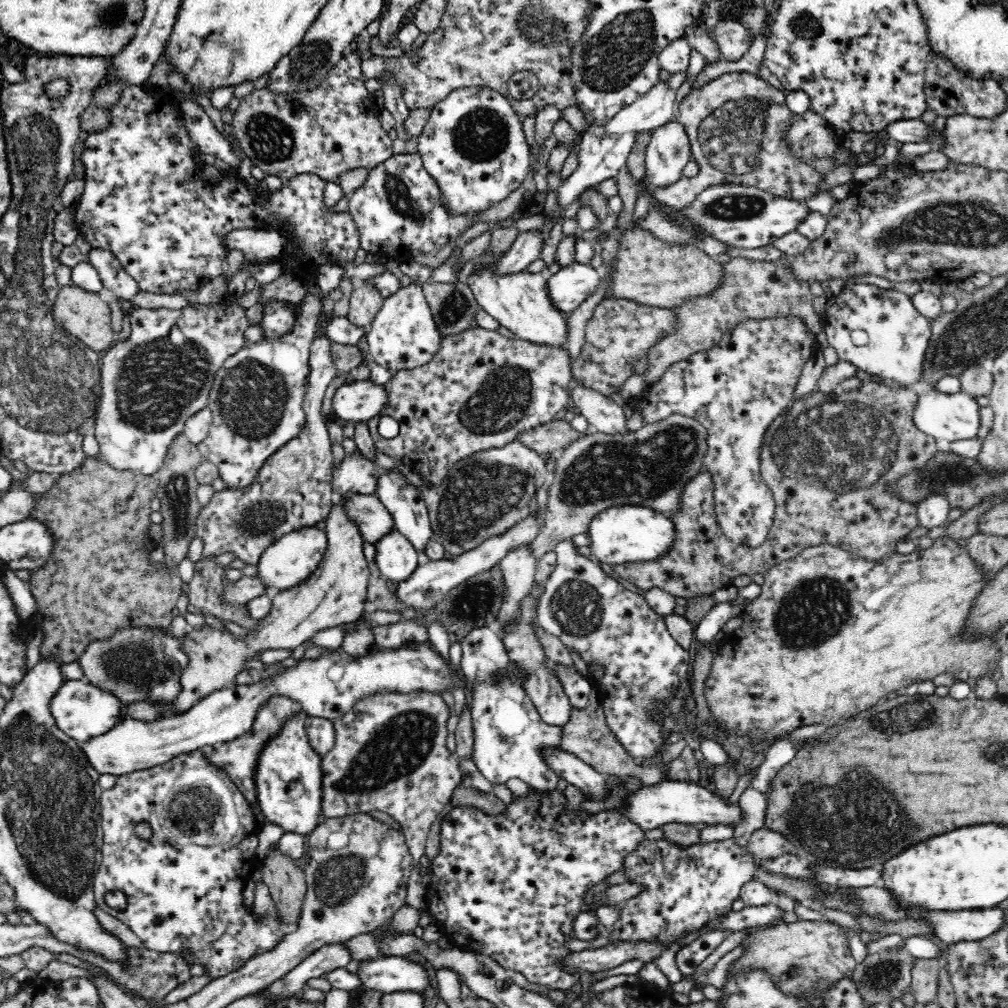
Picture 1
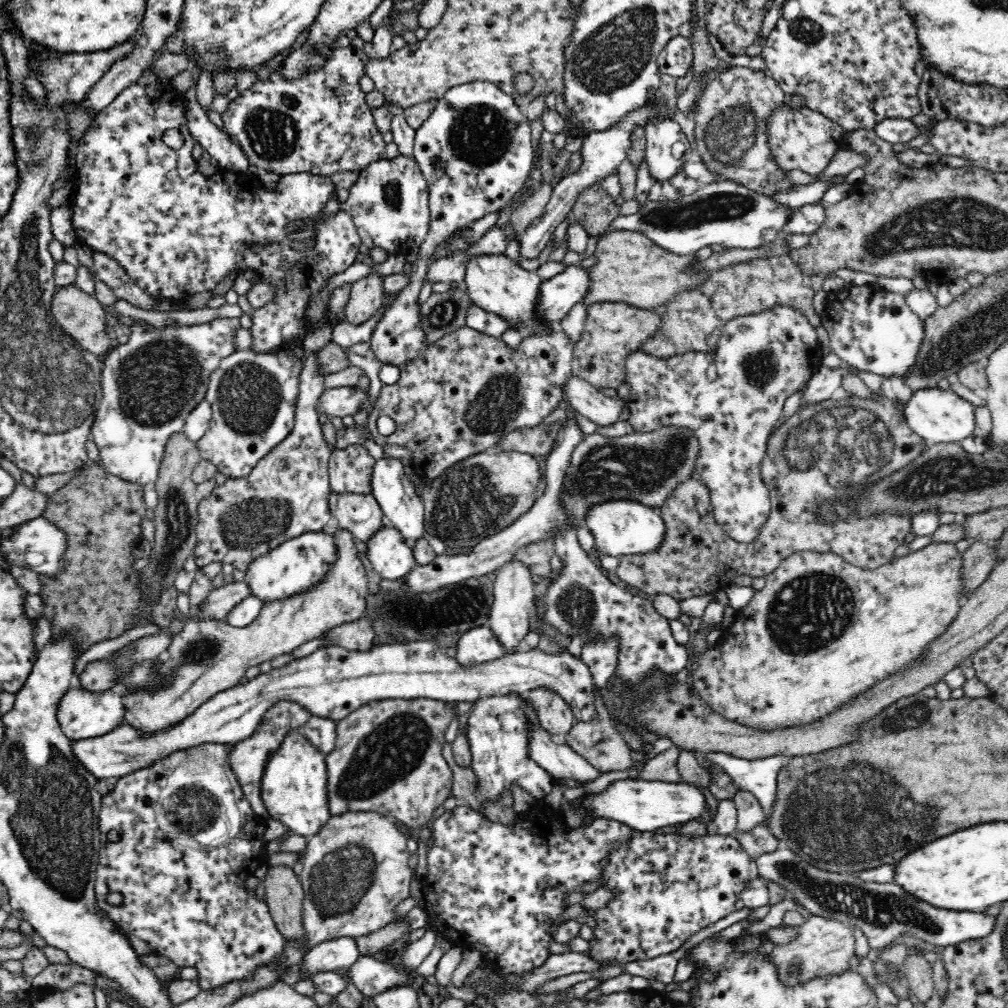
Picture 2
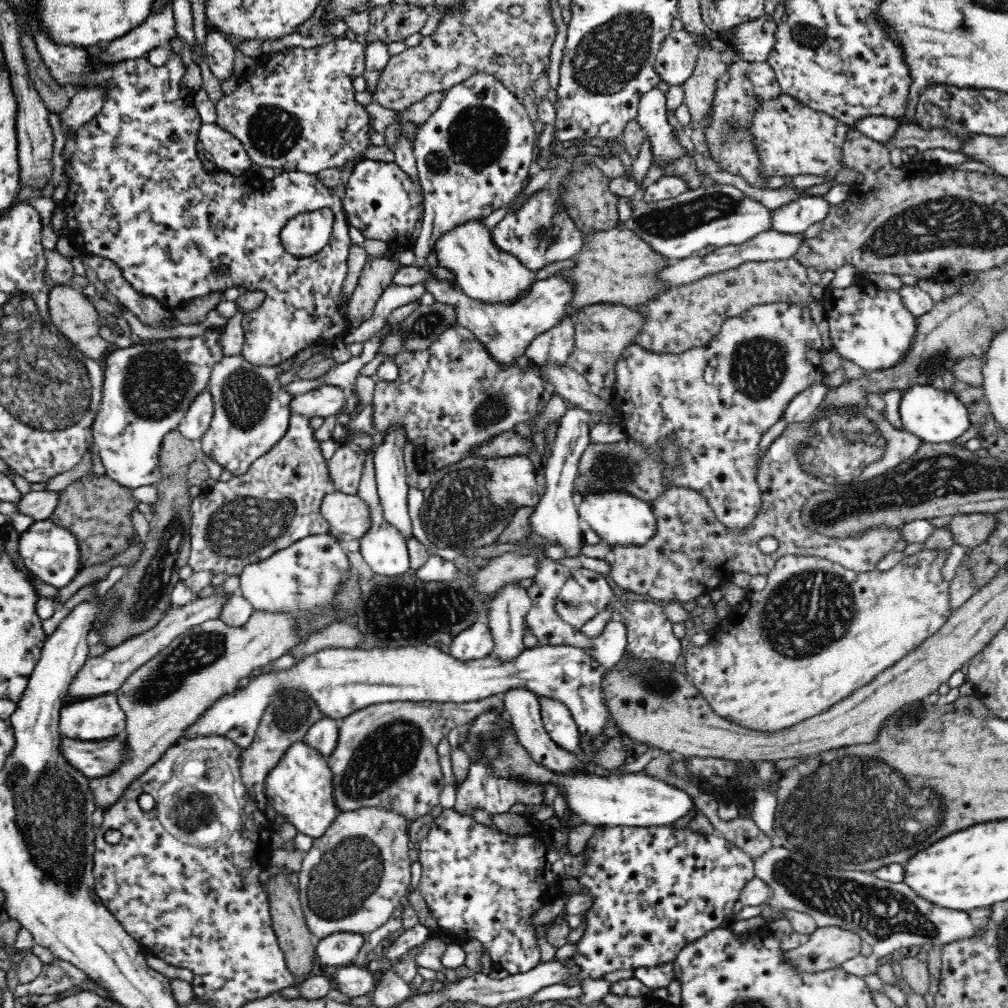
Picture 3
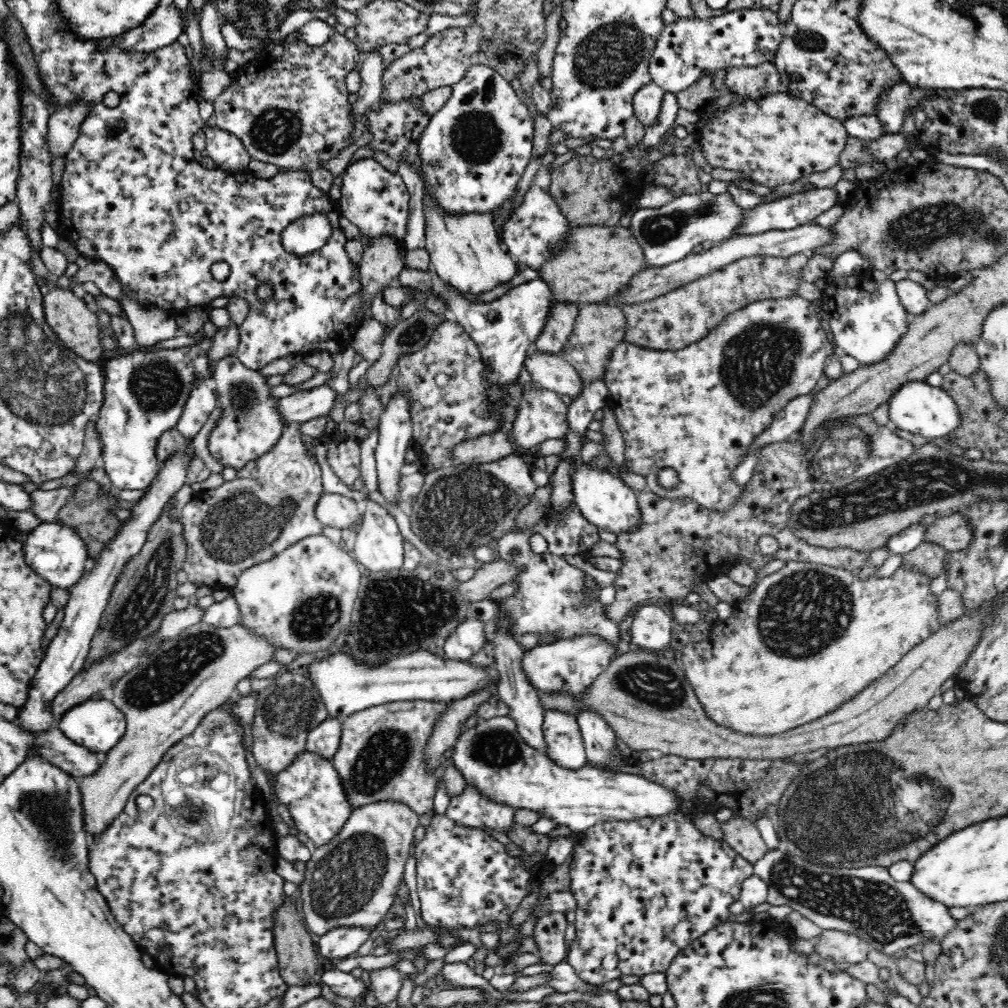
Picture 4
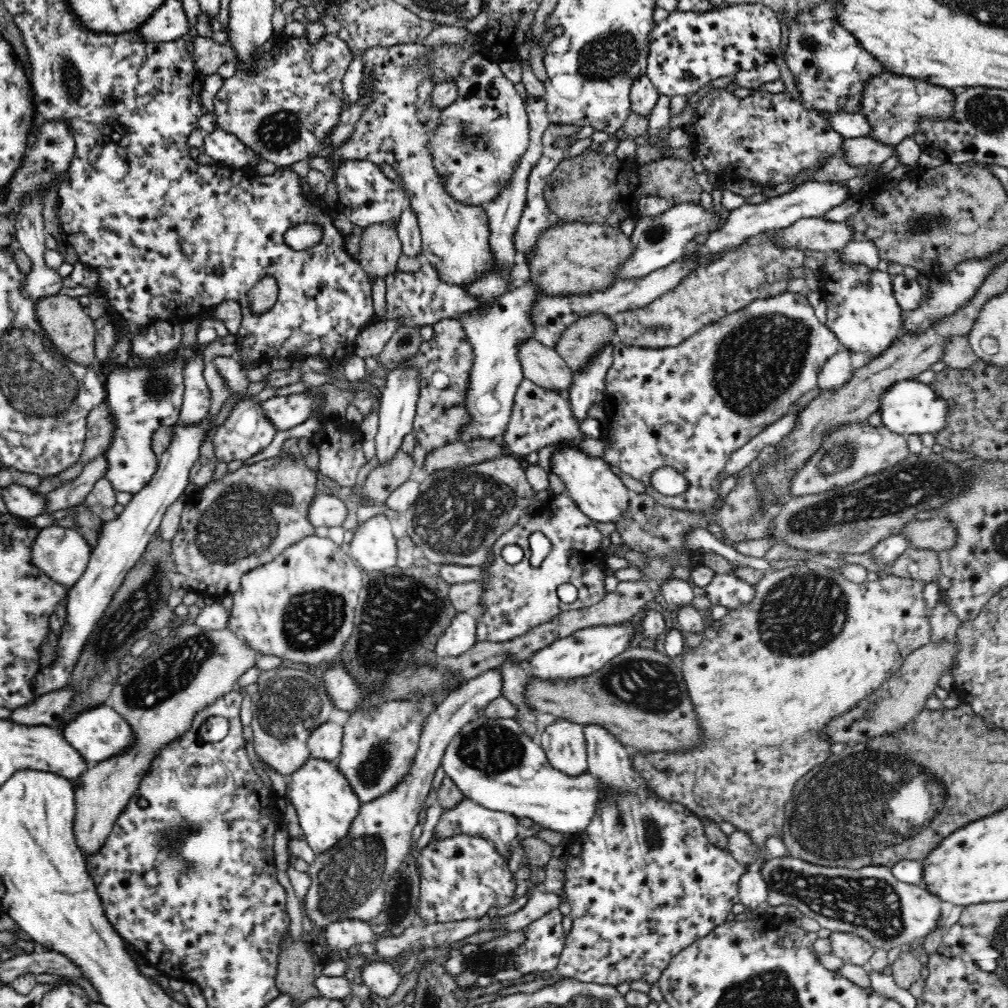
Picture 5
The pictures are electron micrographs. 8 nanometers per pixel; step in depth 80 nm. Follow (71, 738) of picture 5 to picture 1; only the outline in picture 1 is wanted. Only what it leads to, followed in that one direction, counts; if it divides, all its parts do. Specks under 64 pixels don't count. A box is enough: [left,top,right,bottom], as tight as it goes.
[51,680,122,743]

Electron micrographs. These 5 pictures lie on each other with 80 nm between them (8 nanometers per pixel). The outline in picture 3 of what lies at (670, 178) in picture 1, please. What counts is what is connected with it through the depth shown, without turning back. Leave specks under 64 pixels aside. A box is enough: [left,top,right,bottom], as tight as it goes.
[636,85,685,167]

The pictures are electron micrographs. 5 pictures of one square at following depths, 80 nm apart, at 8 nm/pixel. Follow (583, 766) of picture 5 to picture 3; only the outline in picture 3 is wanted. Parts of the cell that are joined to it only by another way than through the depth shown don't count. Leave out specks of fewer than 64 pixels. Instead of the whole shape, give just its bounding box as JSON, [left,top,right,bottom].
[540,697,582,755]

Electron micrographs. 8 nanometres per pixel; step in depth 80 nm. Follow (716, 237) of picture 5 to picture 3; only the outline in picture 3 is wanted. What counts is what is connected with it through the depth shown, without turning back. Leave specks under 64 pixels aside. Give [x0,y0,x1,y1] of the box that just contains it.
[770,195,831,234]

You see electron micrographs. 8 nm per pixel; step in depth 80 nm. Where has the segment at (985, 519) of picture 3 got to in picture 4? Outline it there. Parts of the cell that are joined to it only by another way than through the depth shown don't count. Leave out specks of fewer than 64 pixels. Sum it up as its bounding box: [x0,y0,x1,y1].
[924,512,972,551]

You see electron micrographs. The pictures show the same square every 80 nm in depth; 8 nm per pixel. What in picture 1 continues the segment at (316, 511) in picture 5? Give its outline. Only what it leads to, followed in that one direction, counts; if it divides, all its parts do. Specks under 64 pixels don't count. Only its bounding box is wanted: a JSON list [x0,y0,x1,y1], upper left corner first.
[341,494,395,544]

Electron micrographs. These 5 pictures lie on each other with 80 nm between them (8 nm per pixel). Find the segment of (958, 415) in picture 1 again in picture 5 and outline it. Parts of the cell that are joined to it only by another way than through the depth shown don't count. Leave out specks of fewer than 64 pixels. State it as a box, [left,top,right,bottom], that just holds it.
[878,379,946,436]

